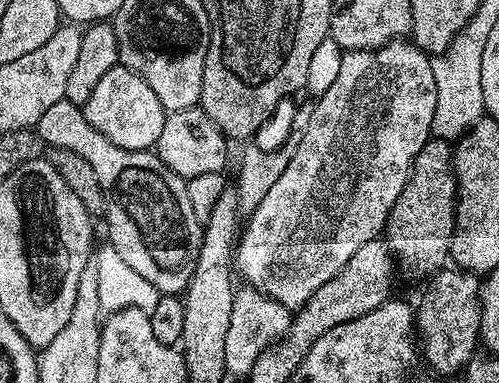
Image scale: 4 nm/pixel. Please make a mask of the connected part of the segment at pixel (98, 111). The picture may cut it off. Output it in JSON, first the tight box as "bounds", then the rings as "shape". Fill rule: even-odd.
{"bounds":[82,68,166,152],"shape":[[[111,68],[98,81],[98,86],[82,107],[86,122],[90,122],[90,126],[94,126],[98,134],[114,142],[114,146],[122,146],[122,150],[146,152],[155,149],[158,134],[162,134],[166,115],[162,102],[158,102],[154,90],[150,90],[150,86],[146,86],[146,82],[129,68]]]}

